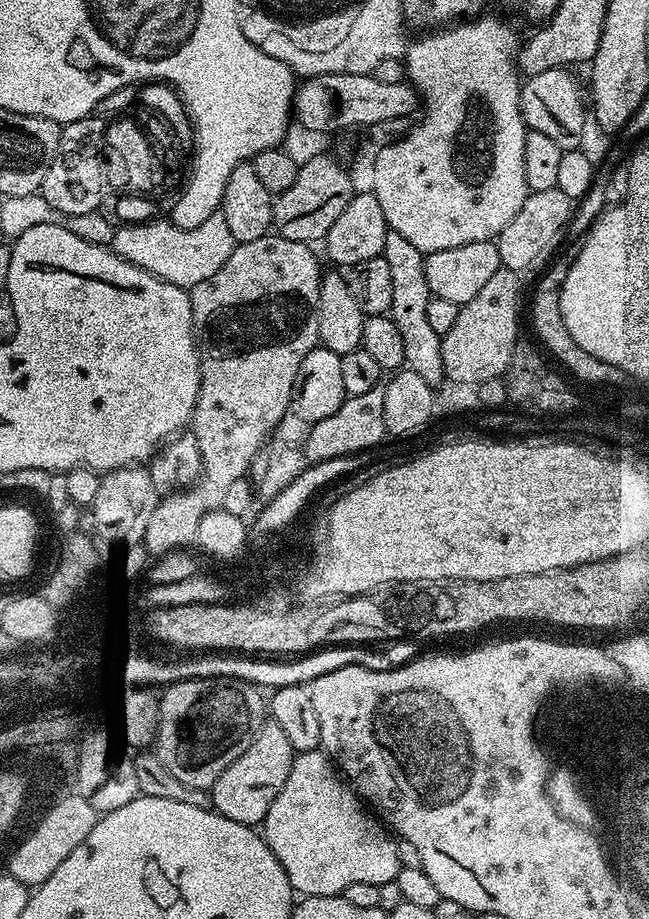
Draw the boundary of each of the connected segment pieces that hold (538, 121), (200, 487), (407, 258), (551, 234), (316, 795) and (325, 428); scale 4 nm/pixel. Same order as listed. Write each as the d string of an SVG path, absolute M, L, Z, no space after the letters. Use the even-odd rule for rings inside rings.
M551 68L542 70L542 74L527 77L520 84L520 113L525 128L547 134L562 149L576 150L584 140L586 96L580 93L580 84L570 73L568 68Z
M275 234L254 238L254 242L237 244L222 270L190 290L192 333L196 335L196 352L200 355L200 396L192 412L190 431L197 436L203 471L184 492L185 496L172 494L161 503L159 519L168 523L168 532L176 544L191 541L199 519L221 507L231 484L249 475L251 463L269 443L283 416L290 412L298 366L320 344L318 310L322 267L312 251L307 244Z
M389 230L383 256L390 265L390 290L394 294L390 315L394 326L398 326L398 331L402 334L402 342L405 343L405 365L411 371L417 372L421 378L426 378L428 384L439 386L446 380L442 366L442 338L430 326L429 315L426 314L426 308L430 306L433 295L426 282L425 253L420 252L418 246L413 246L407 238L402 238L402 234Z
M562 190L529 192L526 202L522 202L522 210L510 218L506 230L502 230L494 241L498 246L501 265L521 274L527 273L527 268L535 264L543 265L561 247L560 235L569 227L573 211L574 201L566 198Z
M323 751L301 752L290 766L290 778L270 806L262 825L264 841L286 870L293 893L300 896L339 896L354 882L382 885L395 880L401 866L396 840L389 829L366 807Z
M383 387L369 390L366 394L348 396L330 414L330 418L322 418L322 422L311 425L308 437L304 442L304 457L309 465L322 463L324 460L337 459L339 456L354 455L368 449L374 449L386 436L386 398Z

